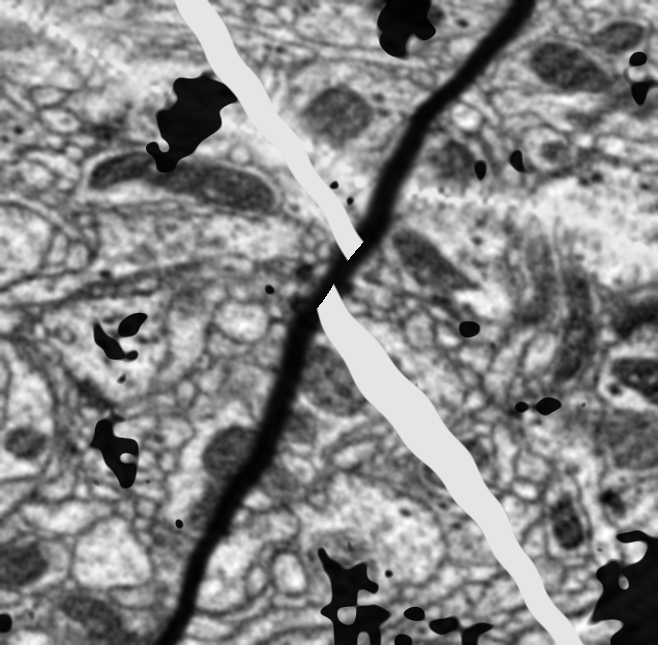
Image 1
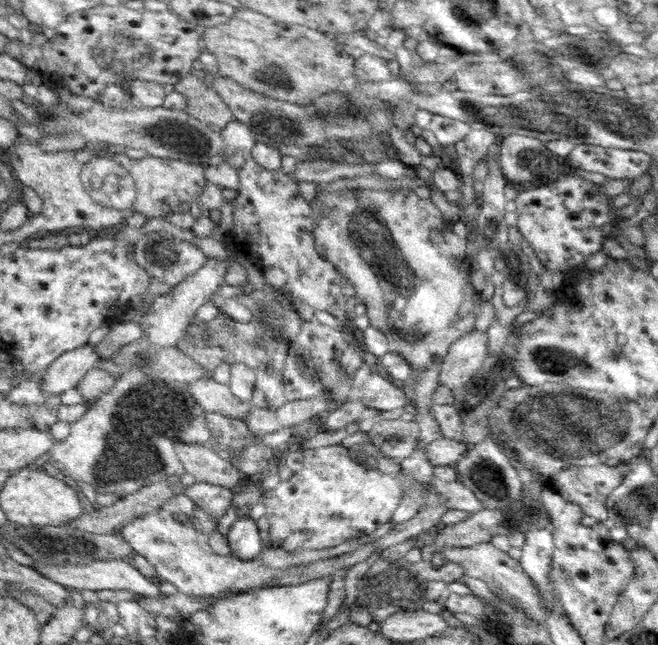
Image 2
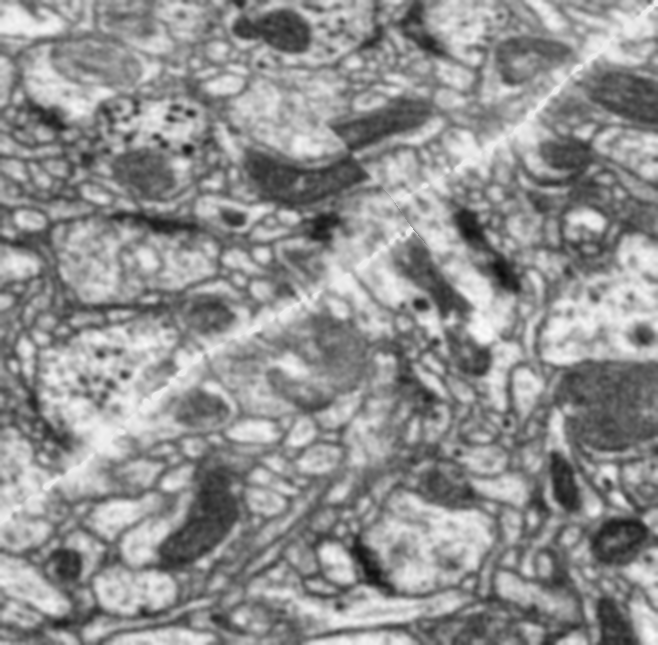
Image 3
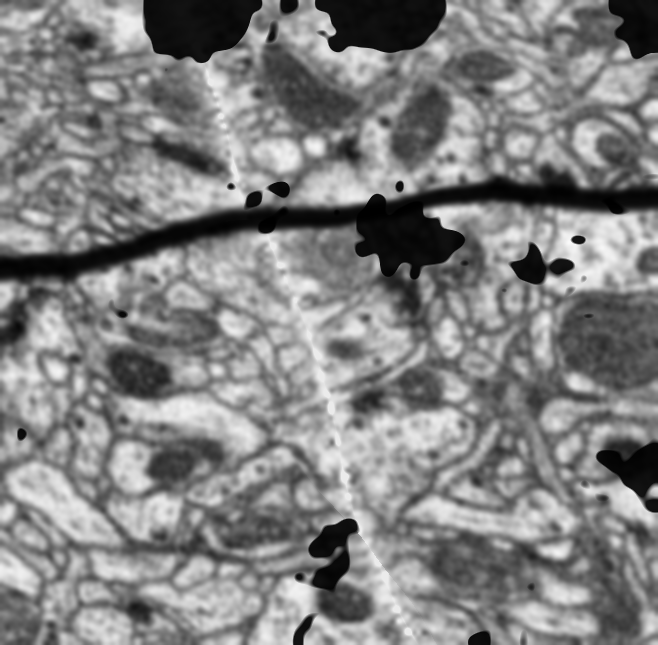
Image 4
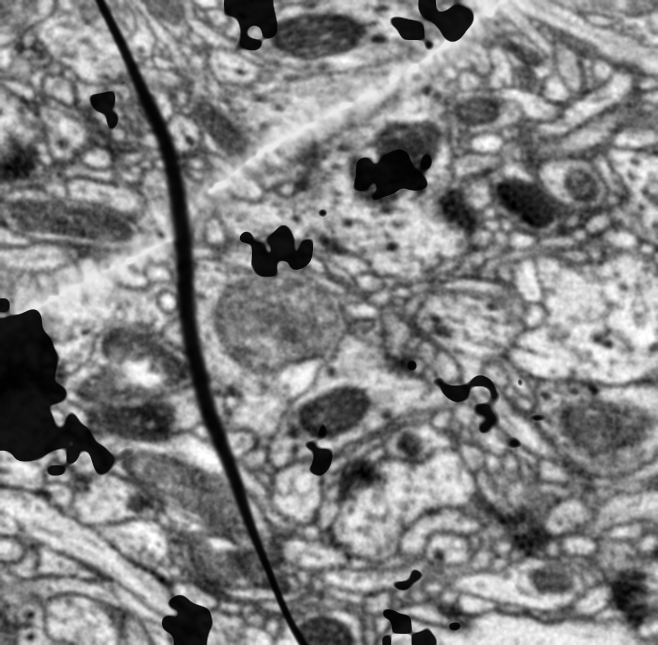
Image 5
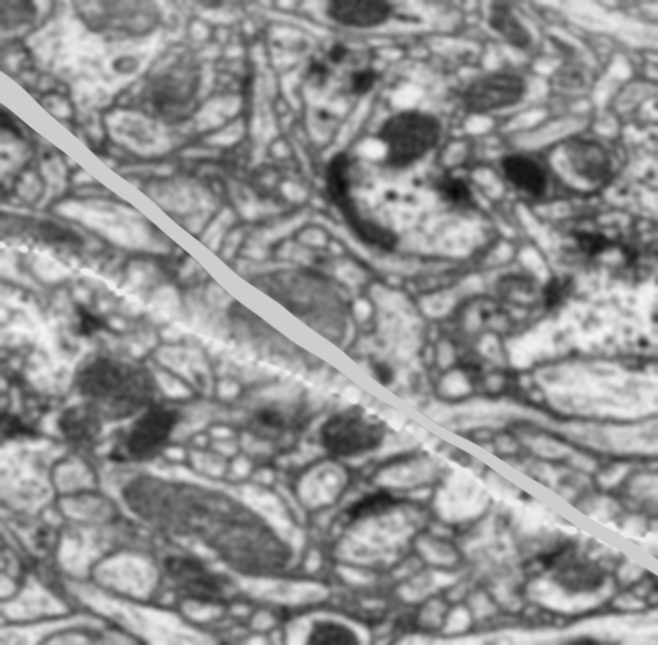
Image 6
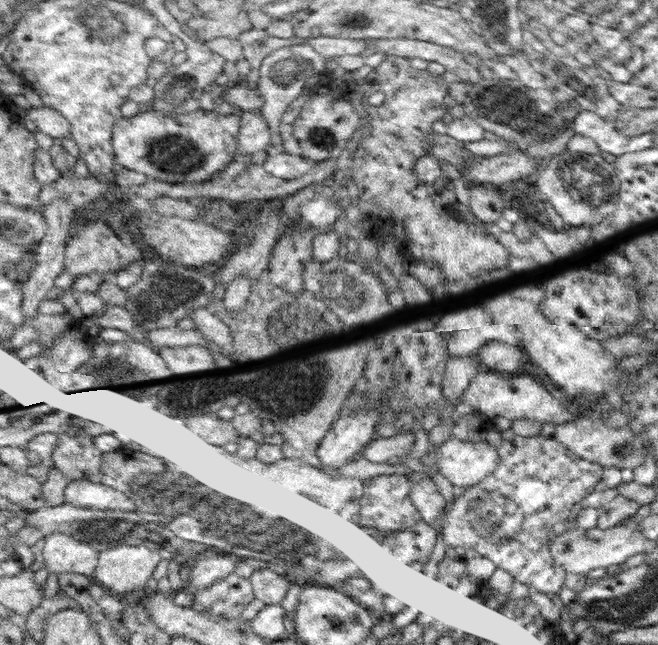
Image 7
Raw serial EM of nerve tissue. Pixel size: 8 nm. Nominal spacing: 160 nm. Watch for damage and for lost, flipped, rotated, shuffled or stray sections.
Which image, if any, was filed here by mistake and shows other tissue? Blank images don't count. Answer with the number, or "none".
none

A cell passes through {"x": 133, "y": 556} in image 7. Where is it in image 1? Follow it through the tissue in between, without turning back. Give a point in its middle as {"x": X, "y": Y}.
{"x": 107, "y": 557}

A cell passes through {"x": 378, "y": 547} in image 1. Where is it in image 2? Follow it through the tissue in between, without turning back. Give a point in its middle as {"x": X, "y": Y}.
{"x": 331, "y": 501}

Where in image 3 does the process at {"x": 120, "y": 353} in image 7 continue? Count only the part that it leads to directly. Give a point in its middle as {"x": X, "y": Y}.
{"x": 251, "y": 430}

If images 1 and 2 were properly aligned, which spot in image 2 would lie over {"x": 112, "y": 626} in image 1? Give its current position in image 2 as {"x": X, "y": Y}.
{"x": 33, "y": 547}

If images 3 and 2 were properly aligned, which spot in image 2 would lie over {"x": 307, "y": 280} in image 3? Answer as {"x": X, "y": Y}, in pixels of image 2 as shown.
{"x": 270, "y": 222}

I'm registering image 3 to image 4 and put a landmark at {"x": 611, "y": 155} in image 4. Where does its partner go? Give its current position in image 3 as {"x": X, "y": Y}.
{"x": 564, "y": 170}

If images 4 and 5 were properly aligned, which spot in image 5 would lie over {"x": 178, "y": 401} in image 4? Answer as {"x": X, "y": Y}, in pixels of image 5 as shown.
{"x": 158, "y": 444}

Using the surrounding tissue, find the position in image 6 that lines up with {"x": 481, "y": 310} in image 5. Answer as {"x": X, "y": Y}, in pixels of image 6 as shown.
{"x": 490, "y": 301}

